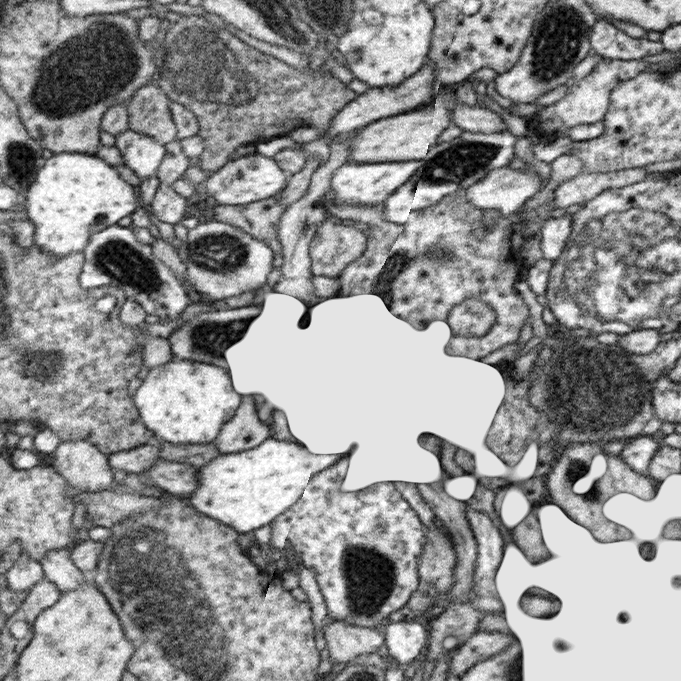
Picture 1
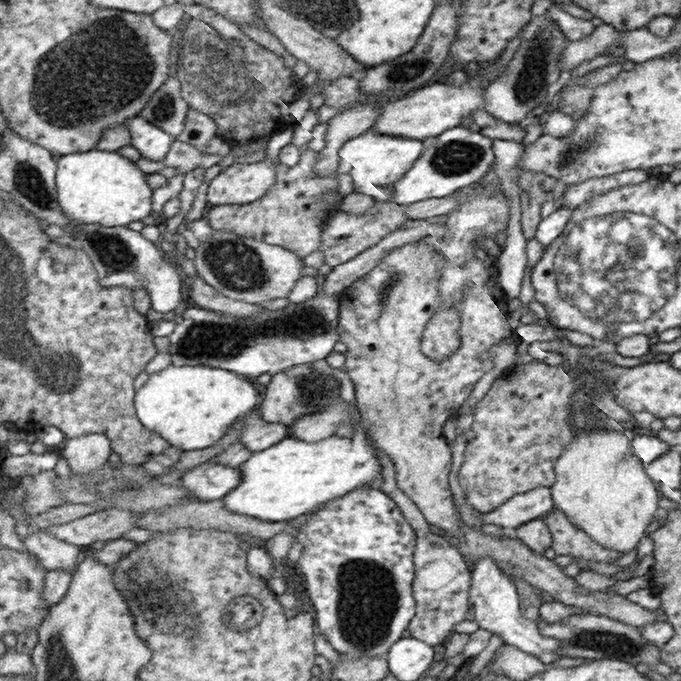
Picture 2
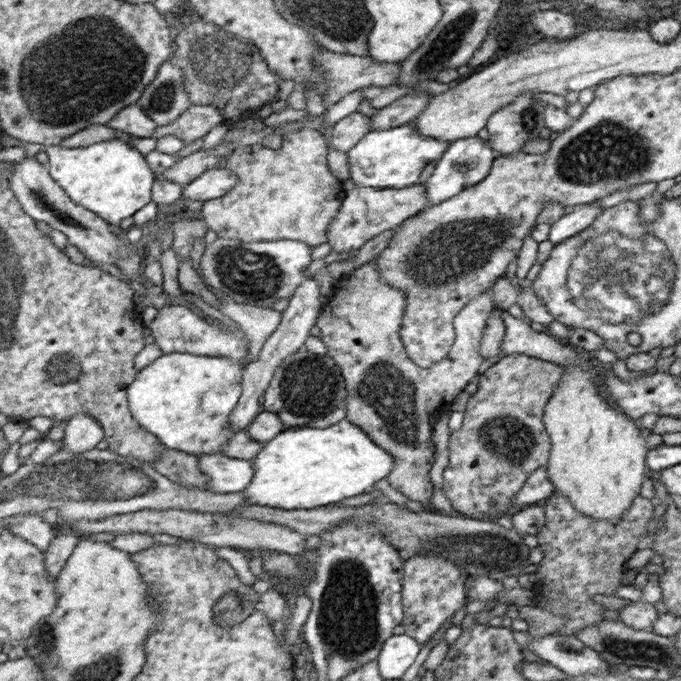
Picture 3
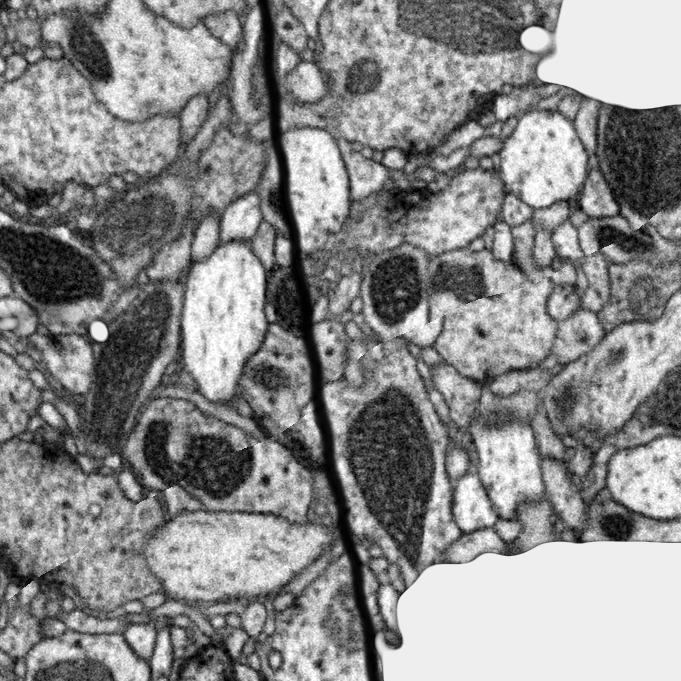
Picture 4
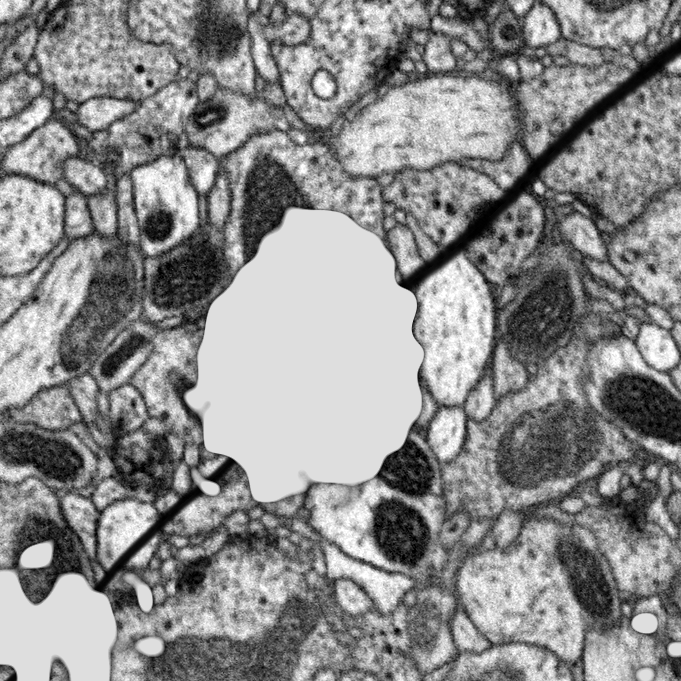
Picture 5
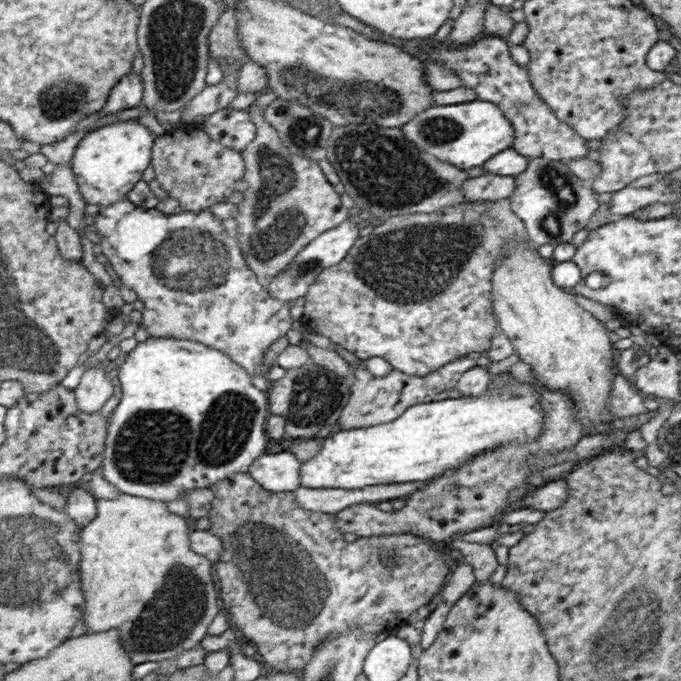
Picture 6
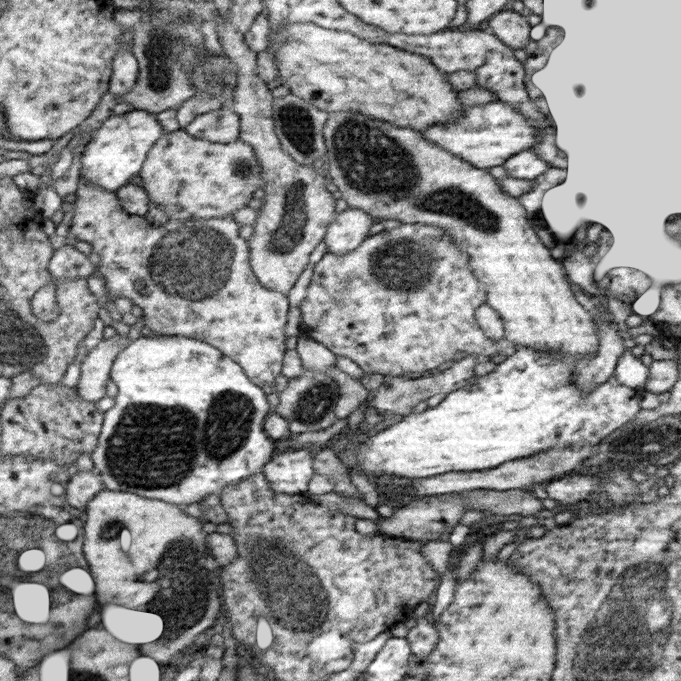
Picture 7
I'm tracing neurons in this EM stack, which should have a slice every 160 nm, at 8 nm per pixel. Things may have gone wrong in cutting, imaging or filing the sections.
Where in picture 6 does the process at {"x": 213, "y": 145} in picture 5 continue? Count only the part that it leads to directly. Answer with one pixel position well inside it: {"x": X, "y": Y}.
{"x": 553, "y": 203}

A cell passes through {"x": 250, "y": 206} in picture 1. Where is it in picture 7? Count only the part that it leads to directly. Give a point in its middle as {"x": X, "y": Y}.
{"x": 296, "y": 216}

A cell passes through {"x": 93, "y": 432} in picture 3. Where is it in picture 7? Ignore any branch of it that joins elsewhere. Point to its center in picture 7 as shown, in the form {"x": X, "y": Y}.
{"x": 96, "y": 369}

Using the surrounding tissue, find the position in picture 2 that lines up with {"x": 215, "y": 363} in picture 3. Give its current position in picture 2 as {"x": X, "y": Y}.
{"x": 222, "y": 370}

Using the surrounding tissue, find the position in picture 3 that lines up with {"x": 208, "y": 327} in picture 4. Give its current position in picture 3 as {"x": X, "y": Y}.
{"x": 359, "y": 476}

